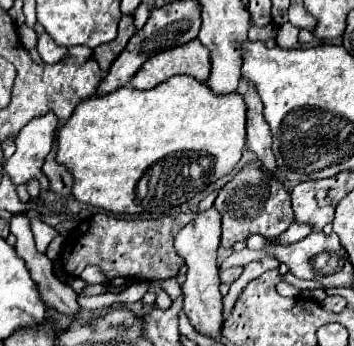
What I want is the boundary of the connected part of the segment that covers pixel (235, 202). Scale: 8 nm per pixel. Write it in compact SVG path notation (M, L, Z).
M249 166L241 170L233 180L229 180L219 190L215 208L221 214L221 224L223 224L221 246L223 248L233 248L235 242L247 240L251 234L277 238L293 222L289 192L283 188L283 184L275 176L259 170L257 166Z

